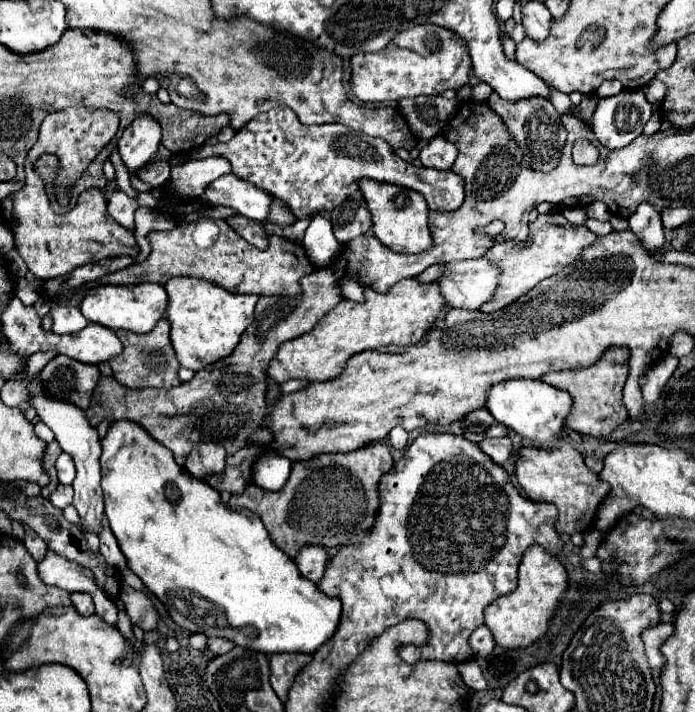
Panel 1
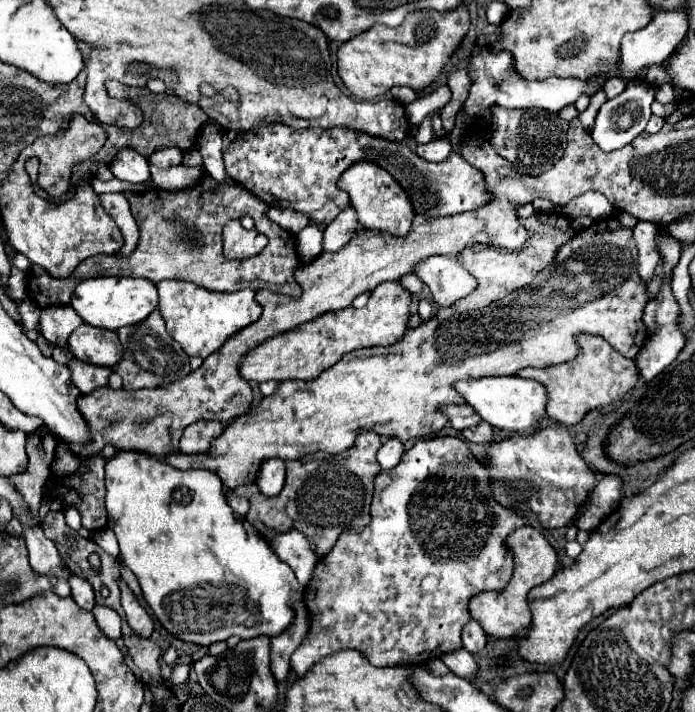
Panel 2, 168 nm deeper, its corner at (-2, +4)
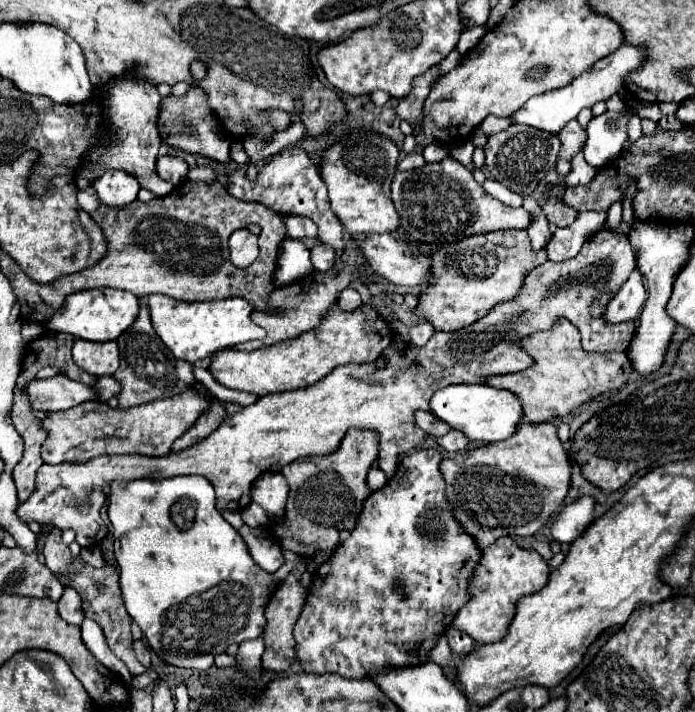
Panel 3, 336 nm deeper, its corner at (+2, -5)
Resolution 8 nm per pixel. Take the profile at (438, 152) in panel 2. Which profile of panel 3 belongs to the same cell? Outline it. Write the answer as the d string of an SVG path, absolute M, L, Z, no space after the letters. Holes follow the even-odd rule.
M412 152L412 154L406 154L402 158L402 162L398 164L398 170L414 170L414 168L420 168L424 164L426 164L426 160L422 158L422 154L420 152Z

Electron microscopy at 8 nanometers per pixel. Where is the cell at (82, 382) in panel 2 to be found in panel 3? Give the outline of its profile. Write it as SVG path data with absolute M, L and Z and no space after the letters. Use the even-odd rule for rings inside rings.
M102 376L102 378L98 378L98 384L96 384L94 388L96 388L96 392L100 394L100 398L102 398L104 402L110 400L112 396L118 396L120 390L122 390L120 382L116 382L116 378L112 378L112 376Z

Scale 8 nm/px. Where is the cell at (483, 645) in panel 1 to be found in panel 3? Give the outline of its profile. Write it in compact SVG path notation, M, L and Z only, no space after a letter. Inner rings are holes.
M448 628L446 638L448 638L452 652L456 652L456 654L468 654L474 648L474 640L456 628Z

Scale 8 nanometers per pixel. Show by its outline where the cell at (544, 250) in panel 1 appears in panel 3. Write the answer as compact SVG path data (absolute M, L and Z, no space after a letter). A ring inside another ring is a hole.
M524 230L490 232L456 240L452 244L440 244L432 252L432 284L418 294L418 306L414 314L428 320L434 330L454 332L480 318L484 318L492 306L502 300L512 300L522 288L522 272L532 270L546 262L546 252L534 252L530 238Z

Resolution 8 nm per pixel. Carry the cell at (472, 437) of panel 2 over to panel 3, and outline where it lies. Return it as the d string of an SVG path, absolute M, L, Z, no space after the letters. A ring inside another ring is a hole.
M450 430L448 434L436 438L436 444L438 444L440 448L444 448L446 452L460 452L460 450L466 450L466 448L468 448L470 440L468 440L466 436L462 436L460 432Z

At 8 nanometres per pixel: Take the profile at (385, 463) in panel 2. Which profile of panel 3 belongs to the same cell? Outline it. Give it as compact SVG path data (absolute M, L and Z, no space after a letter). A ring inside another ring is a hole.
M372 466L372 468L370 468L370 472L368 472L368 478L366 478L368 488L370 488L370 490L378 490L384 482L386 482L384 472L380 472L380 468L378 468L378 466Z

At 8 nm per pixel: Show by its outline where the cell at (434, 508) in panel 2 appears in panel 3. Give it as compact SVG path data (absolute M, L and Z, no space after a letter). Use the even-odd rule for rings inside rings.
M418 450L406 458L402 458L402 462L398 464L398 470L396 474L386 482L384 488L372 492L368 496L368 500L364 502L364 508L362 508L362 514L358 516L358 526L356 530L350 534L350 538L338 544L332 554L332 558L320 566L316 572L314 572L314 580L312 580L312 586L308 590L308 598L306 598L306 604L304 604L304 610L300 614L300 620L298 620L298 626L294 628L294 638L298 642L298 650L296 650L296 658L300 660L304 672L310 672L310 674L324 674L324 672L336 672L340 676L350 676L350 678L372 678L376 676L376 672L380 670L386 670L386 668L400 668L400 666L416 666L420 662L426 662L436 638L440 634L444 634L444 630L450 626L452 618L456 616L456 612L468 602L468 584L470 584L470 576L474 572L474 566L480 562L480 550L474 542L472 536L468 536L460 524L456 522L452 510L448 508L448 500L444 496L444 480L442 480L442 474L438 470L438 464L440 464L442 456L436 452L436 450ZM396 580L402 580L402 584L406 586L406 596L400 596L396 590L394 590L394 582Z

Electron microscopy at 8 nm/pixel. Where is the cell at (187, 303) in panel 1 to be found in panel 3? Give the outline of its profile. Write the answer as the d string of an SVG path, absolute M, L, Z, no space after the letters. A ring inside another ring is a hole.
M148 296L150 318L156 334L168 350L186 362L196 362L216 350L264 338L264 330L250 320L254 306L244 298L224 298L216 302L182 302L168 296Z

